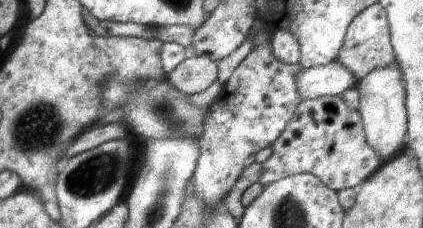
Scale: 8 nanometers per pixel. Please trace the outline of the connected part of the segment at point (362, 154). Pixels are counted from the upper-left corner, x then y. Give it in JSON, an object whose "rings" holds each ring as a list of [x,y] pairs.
{"rings":[[[342,96],[305,99],[296,107],[296,115],[287,129],[271,146],[272,155],[262,162],[259,179],[264,187],[288,176],[310,173],[338,193],[359,188],[382,165],[379,152],[366,143],[359,111],[348,109]]]}

